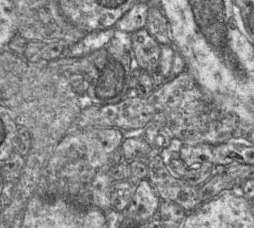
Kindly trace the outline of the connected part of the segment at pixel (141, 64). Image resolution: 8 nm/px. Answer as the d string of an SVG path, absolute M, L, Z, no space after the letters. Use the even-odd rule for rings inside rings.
M143 28L131 34L133 62L143 71L159 70L161 45Z

